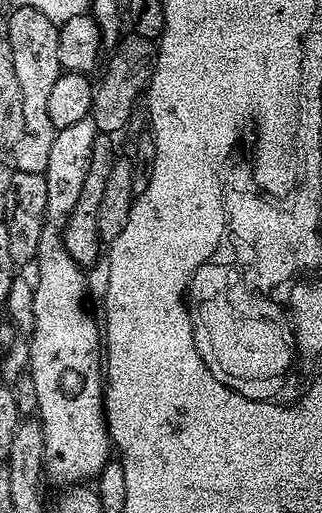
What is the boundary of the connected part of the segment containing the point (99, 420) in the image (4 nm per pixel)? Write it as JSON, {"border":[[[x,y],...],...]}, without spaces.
{"border":[[[92,117],[73,123],[73,127],[58,130],[53,139],[53,148],[49,150],[49,167],[43,173],[45,179],[45,215],[46,224],[37,243],[37,266],[39,278],[34,278],[34,295],[32,301],[33,328],[29,334],[31,361],[29,372],[33,387],[37,387],[38,420],[45,435],[45,459],[43,472],[48,482],[56,481],[62,487],[71,487],[76,483],[87,483],[98,478],[99,473],[113,453],[113,442],[107,432],[105,416],[105,353],[101,348],[101,325],[87,314],[88,274],[84,266],[79,265],[69,255],[63,242],[62,226],[66,225],[77,199],[81,199],[81,187],[85,175],[89,175],[89,159],[93,155],[93,139],[97,130]]]}

